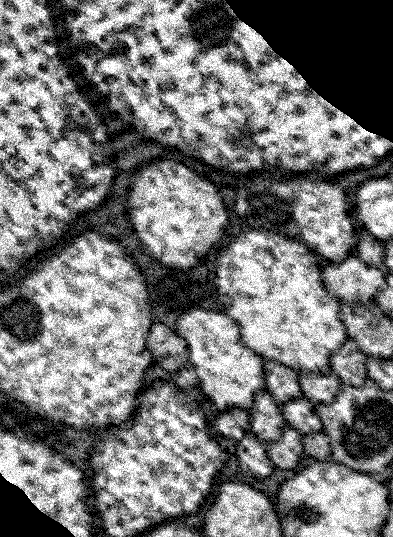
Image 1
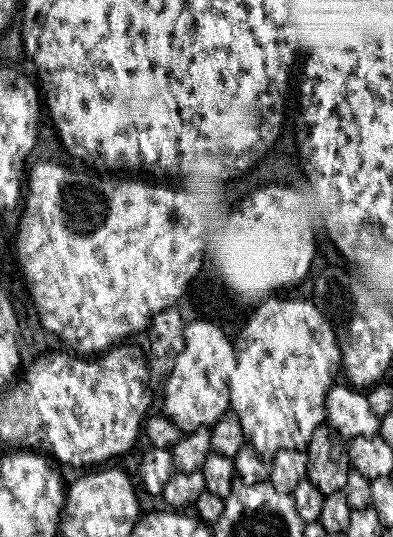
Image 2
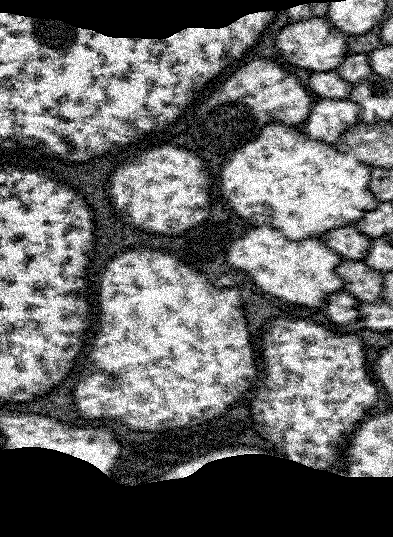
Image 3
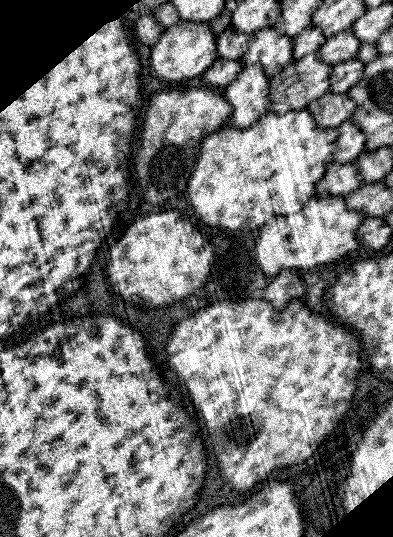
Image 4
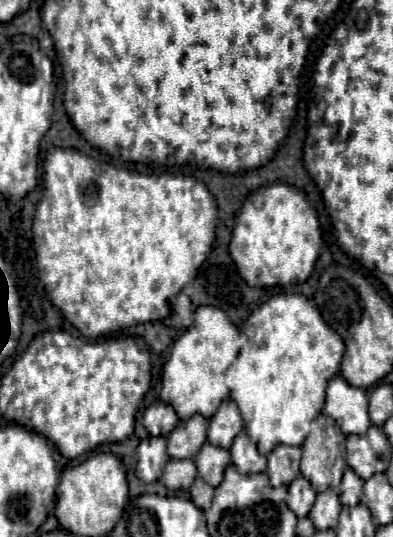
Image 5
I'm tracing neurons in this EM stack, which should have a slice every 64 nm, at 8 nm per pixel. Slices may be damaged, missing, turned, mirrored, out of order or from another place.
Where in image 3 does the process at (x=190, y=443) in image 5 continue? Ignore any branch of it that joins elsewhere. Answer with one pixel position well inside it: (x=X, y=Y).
(x=366, y=284)

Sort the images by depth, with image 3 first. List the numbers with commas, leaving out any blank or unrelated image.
3, 5, 4, 1, 2

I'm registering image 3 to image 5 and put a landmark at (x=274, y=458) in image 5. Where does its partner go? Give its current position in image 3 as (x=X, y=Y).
(x=380, y=194)

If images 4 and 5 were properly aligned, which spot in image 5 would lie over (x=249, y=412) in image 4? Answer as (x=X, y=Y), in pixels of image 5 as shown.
(x=101, y=207)

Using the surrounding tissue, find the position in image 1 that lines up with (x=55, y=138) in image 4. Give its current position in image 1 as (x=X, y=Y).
(x=285, y=95)

